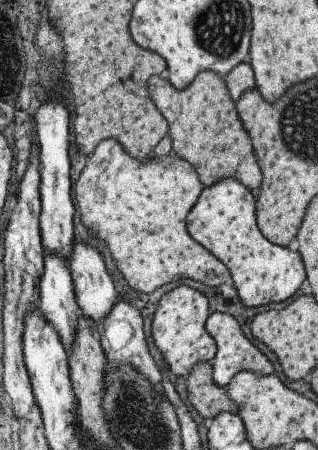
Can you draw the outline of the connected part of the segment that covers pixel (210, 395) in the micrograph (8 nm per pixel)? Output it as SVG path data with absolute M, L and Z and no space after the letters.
M209 362L193 365L185 380L187 402L202 418L213 418L221 411L238 414L237 405L227 397L226 390L213 383Z

